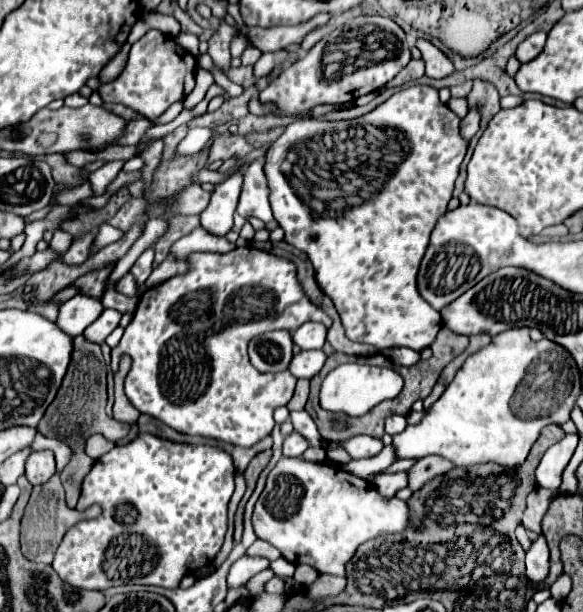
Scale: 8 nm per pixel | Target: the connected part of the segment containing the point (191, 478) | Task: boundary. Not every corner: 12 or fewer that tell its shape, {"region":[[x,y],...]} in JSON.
{"region":[[149,432],[97,458],[51,566],[177,588],[227,532],[233,458]]}

